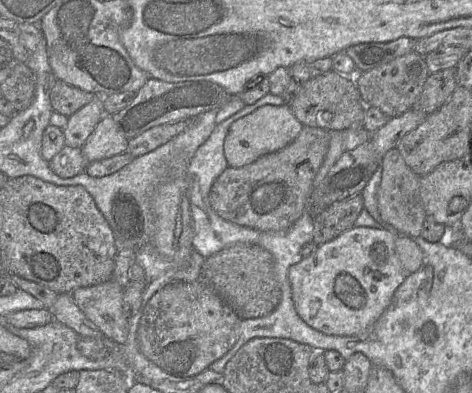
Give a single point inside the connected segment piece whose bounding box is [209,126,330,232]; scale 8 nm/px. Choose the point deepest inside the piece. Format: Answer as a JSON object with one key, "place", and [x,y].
{"place":[269,195]}

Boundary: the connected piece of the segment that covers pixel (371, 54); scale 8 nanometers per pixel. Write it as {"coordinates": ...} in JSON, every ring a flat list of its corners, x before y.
{"coordinates":[[400,37,383,43,360,43,346,48,343,52,355,63,356,70,367,71,386,64,393,59,414,52,415,40]]}

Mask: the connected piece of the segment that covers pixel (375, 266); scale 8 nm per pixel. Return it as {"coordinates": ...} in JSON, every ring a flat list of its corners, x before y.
{"coordinates":[[353,226,345,230,341,234,339,234,334,239,325,242,323,244,317,245,310,255,304,257,298,263,292,265,288,270,288,279,291,285,292,300,298,316,311,328,326,335,337,335,337,336,358,335,361,333,361,331,370,327,389,306,392,297,394,295,394,292,399,287,399,285,404,281,406,275,407,274,402,269,402,266,396,254,395,236,384,228,371,228,361,226]]}

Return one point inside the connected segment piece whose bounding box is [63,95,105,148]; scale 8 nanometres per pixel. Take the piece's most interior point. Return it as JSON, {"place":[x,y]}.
{"place":[81,124]}

